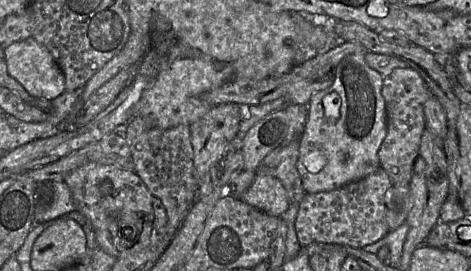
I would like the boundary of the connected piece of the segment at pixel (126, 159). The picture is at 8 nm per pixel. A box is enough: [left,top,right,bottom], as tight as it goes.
[22,131,135,183]

